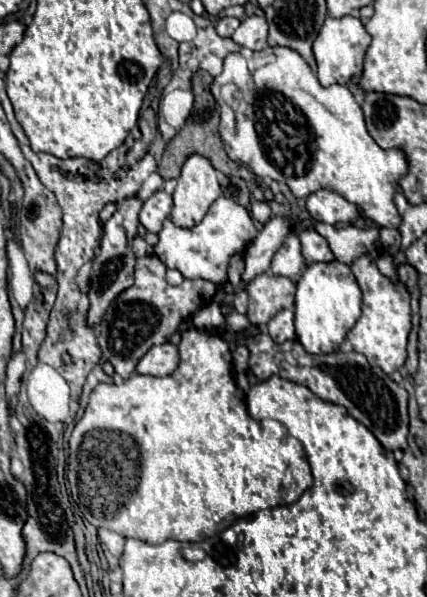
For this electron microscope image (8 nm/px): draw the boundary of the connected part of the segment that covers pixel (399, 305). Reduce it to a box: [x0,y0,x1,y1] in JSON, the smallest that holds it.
[348,255,410,373]

